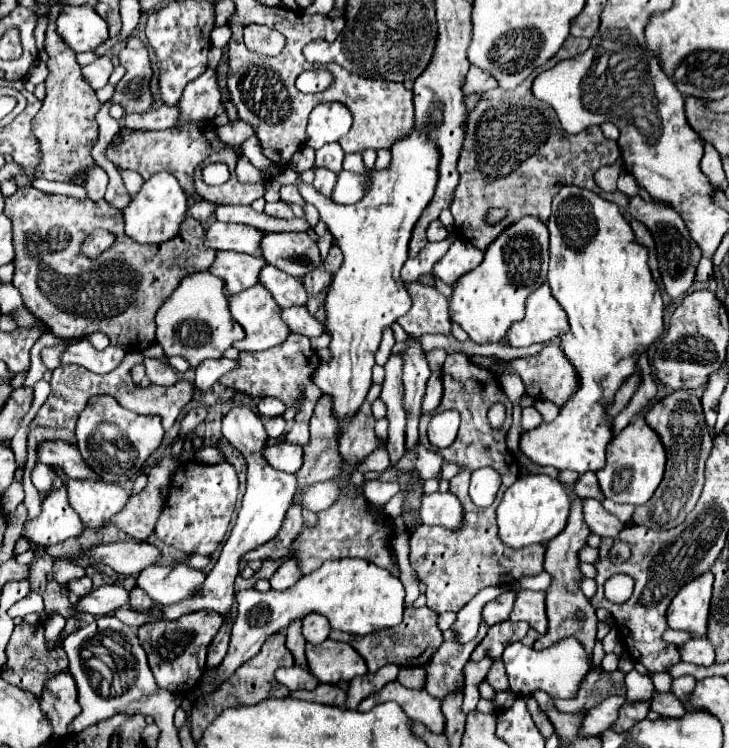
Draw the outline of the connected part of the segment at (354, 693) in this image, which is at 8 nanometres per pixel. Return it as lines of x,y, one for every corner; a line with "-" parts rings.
386,664
384,668
380,668
380,672
372,674
364,674
364,676
356,676
352,682
350,682
350,688
348,688
348,702
346,702
346,708
356,708
364,698
368,698
370,694
378,692
380,688
384,688
384,684
396,680
398,676
398,670
396,664

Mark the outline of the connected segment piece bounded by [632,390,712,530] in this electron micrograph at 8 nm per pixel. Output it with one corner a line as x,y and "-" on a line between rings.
674,390
672,394
664,396
660,402
650,406
646,414
646,422
652,430
658,432
664,448
666,448
666,472
664,478
654,492
648,504
636,506
634,510
634,524
652,528
652,530
670,530
684,524
686,516
694,510
702,486
704,486
704,464
712,448
712,436
704,422
704,412
700,398
694,390

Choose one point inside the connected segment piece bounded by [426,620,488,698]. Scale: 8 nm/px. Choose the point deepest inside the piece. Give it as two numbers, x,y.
445,671

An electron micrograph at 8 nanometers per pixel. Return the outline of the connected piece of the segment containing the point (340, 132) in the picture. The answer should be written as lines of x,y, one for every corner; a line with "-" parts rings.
340,102
318,104
310,112
306,144
318,150
328,142
338,142
350,130
350,126
352,126
352,114
344,104

